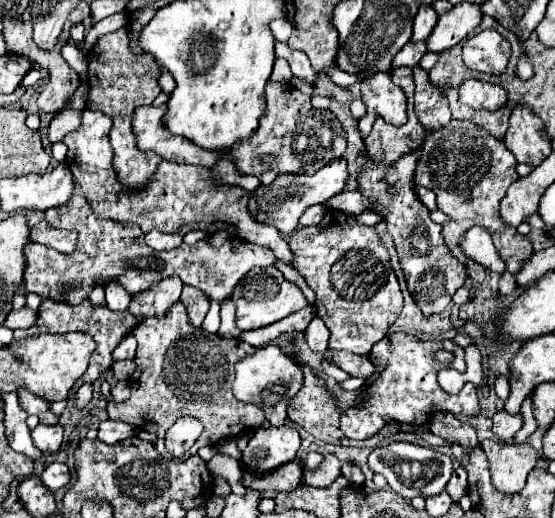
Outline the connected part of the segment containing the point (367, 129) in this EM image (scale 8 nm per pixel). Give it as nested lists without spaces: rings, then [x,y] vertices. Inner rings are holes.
[[[377,73],[361,83],[363,103],[367,115],[358,121],[359,135],[365,139],[372,130],[375,117],[381,115],[391,125],[403,125],[407,121],[407,97],[395,83],[391,83],[389,73]]]

